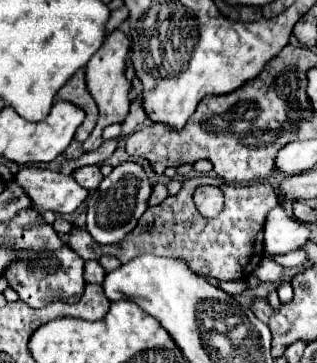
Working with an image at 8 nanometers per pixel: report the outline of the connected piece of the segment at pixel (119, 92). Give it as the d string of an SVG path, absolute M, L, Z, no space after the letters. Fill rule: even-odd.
M120 29L112 31L104 45L94 53L94 57L88 61L86 65L86 83L88 83L88 91L90 95L94 97L98 109L100 109L100 117L98 117L98 123L92 131L92 135L82 143L84 151L94 151L102 145L102 129L112 125L112 123L122 123L124 117L128 115L128 109L130 109L130 89L132 89L132 83L126 79L124 71L126 71L126 55L130 51L130 39L126 37L126 33L122 33Z

